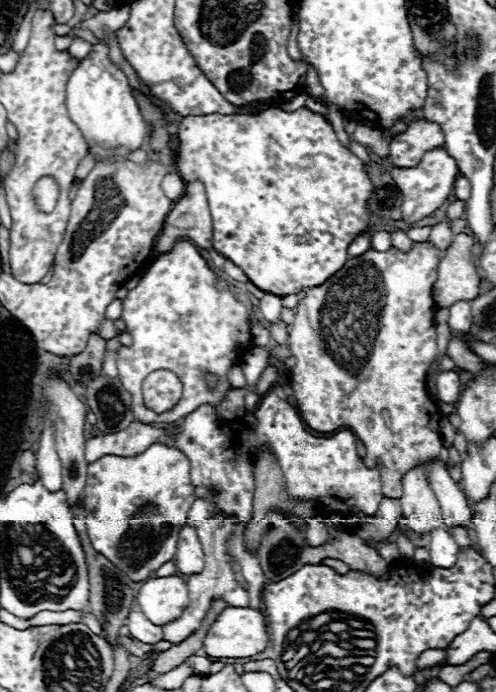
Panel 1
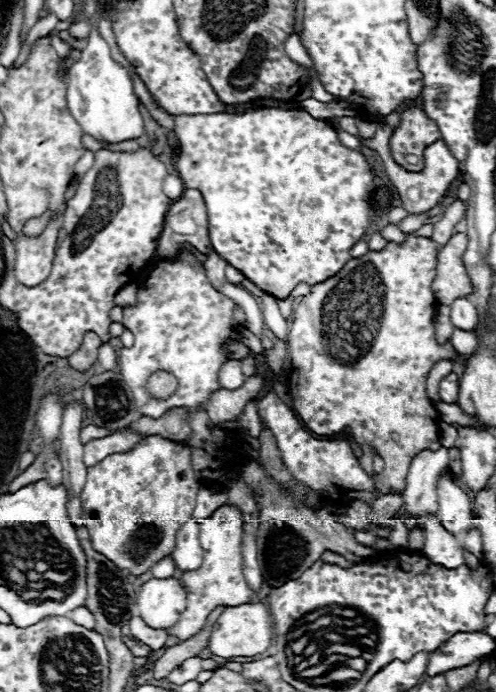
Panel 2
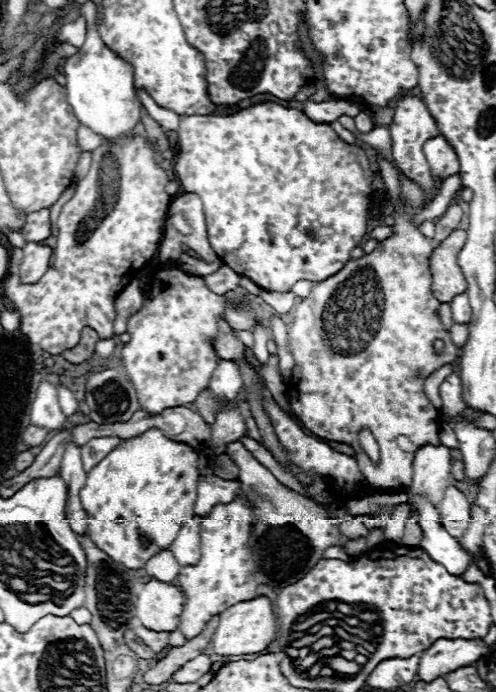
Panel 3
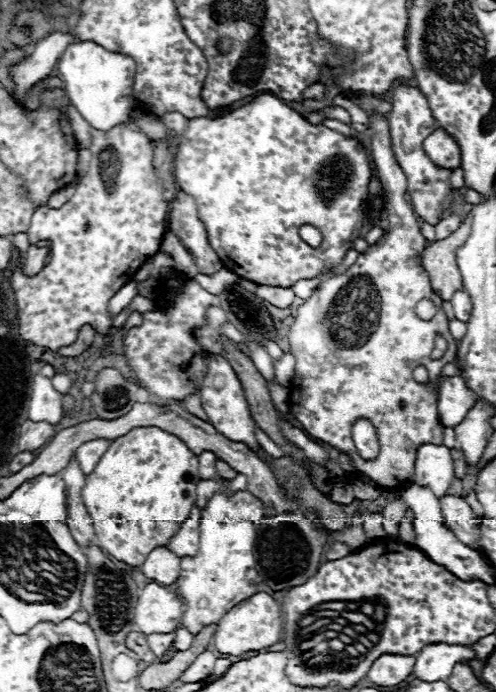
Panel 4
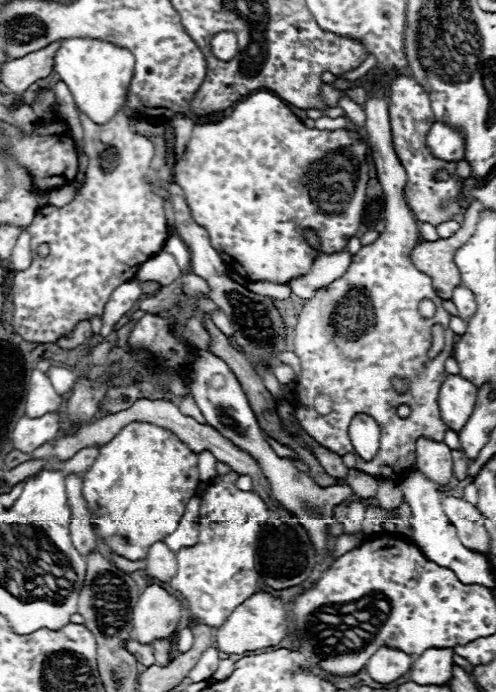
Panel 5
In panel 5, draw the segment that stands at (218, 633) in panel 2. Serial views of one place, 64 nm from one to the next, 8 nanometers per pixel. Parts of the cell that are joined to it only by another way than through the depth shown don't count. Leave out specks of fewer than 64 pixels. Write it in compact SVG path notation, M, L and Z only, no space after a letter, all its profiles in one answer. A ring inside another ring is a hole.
M256 592L246 602L242 602L218 628L216 648L226 654L242 654L250 650L260 650L266 646L276 646L288 632L288 610L286 604L272 594Z

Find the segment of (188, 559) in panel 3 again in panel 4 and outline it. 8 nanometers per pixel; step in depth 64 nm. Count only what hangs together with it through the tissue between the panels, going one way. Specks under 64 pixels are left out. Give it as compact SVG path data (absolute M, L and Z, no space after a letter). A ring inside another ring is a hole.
M194 506L190 518L182 522L178 534L168 542L168 550L172 550L178 558L196 556L198 552L198 526L200 526L200 510Z

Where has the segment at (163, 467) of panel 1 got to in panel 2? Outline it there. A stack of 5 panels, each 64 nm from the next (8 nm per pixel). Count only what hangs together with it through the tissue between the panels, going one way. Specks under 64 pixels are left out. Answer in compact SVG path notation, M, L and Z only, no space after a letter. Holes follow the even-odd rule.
M148 436L134 450L124 454L110 454L98 464L88 468L88 480L82 490L84 524L90 532L90 540L96 552L110 558L118 568L128 570L134 576L148 572L158 560L172 554L176 544L176 532L192 516L198 494L198 482L194 478L190 450L182 444L166 440L162 436Z

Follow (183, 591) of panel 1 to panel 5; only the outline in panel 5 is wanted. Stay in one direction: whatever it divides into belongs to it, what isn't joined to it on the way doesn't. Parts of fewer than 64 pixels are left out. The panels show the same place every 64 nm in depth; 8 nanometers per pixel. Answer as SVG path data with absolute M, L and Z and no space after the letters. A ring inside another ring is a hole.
M148 586L134 606L134 636L148 644L154 638L168 638L178 630L182 618L180 600L162 586Z

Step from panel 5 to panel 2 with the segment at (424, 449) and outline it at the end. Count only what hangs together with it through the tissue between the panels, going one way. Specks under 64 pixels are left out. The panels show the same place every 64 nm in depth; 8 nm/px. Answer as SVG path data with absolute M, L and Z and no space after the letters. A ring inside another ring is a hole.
M440 447L436 452L422 452L414 458L408 476L406 476L406 488L402 492L404 500L404 512L420 522L424 516L438 514L438 496L436 496L436 482L438 474L448 472L448 450Z

